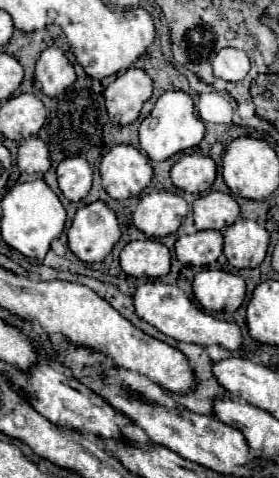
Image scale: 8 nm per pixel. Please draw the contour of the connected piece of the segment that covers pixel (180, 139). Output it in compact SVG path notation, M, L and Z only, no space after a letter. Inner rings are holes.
M166 90L154 104L150 118L146 116L140 124L140 148L152 158L152 160L166 160L182 150L194 148L204 138L204 124L194 114L194 100L190 94L182 90Z

